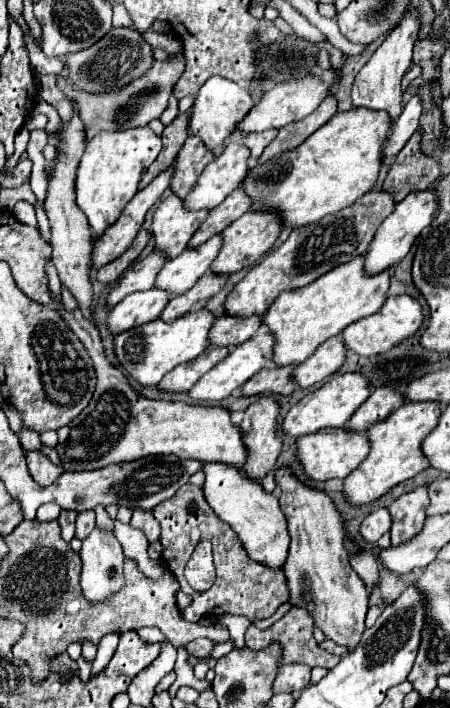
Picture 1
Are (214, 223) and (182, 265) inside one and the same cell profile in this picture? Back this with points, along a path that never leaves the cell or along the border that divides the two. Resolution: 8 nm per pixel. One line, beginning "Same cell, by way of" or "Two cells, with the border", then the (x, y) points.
Two cells, with the border (185, 250), (196, 249), (196, 247), (200, 247), (200, 245), (203, 245), (204, 243), (206, 243), (206, 241), (209, 241), (214, 235), (221, 234)

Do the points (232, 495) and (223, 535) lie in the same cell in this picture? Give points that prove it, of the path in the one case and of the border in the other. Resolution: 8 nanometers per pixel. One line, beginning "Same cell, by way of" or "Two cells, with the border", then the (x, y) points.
Two cells, with the border (203, 488), (206, 501), (210, 504), (210, 507), (224, 523), (230, 525), (238, 539), (242, 542), (242, 547), (246, 550), (248, 557), (254, 561)

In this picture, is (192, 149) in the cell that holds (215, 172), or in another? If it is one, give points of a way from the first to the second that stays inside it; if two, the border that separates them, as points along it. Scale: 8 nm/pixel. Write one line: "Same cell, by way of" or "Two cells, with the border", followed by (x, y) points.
Two cells, with the border (183, 200), (186, 195), (190, 194), (194, 183), (200, 177), (200, 173), (204, 171), (206, 165), (214, 161), (215, 157)

